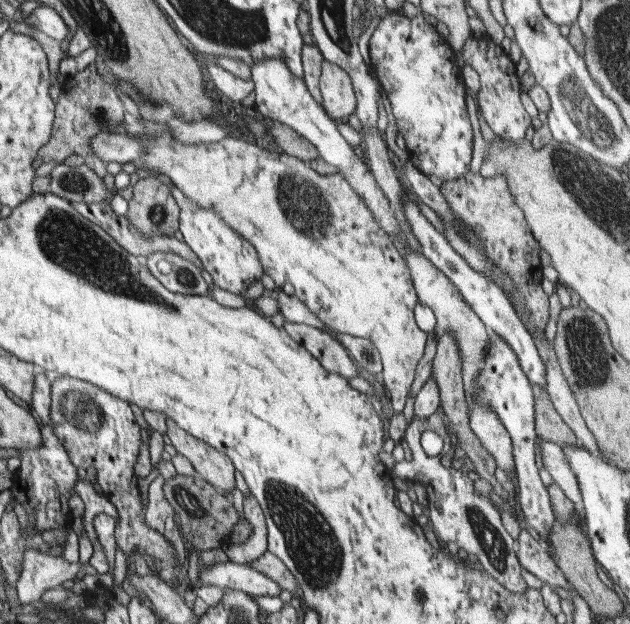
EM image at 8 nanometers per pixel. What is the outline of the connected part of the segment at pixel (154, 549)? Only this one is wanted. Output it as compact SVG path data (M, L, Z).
M54 375L51 383L50 420L72 464L84 469L96 468L96 482L118 512L115 522L117 547L128 556L135 552L152 566L154 560L161 560L163 563L168 562L167 568L174 567L177 560L176 547L163 534L149 527L142 517L146 506L142 505L138 477L134 473L134 465L140 456L141 426L136 423L130 405L90 382Z

